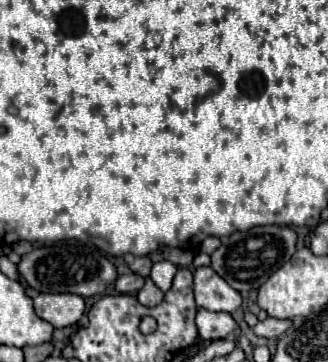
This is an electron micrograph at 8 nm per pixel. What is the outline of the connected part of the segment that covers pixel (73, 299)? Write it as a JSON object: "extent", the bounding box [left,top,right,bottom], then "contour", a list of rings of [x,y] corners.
{"extent":[33,293,85,329],"contour":[[[39,293],[33,303],[35,313],[57,329],[75,325],[85,311],[83,297],[77,297],[73,293]]]}

